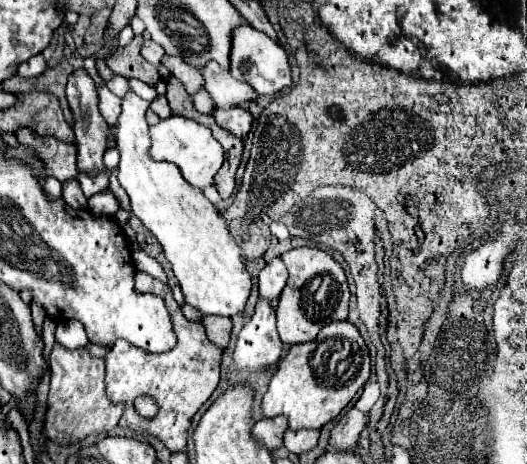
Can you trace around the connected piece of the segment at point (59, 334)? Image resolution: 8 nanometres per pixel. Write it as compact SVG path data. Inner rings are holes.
M78 320L60 322L56 328L56 344L70 348L70 350L84 348L88 344L88 338L86 338L82 322L78 322Z

